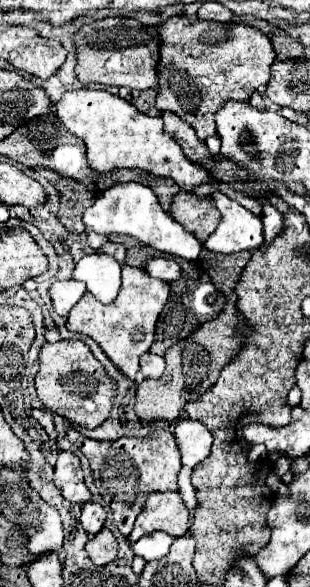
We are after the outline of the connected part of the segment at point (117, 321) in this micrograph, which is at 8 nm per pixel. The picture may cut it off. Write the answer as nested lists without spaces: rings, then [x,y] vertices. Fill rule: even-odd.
[[[123,264],[123,284],[119,290],[119,296],[111,304],[101,304],[91,296],[89,292],[75,304],[75,308],[69,312],[67,328],[71,332],[81,332],[91,336],[105,356],[129,378],[135,380],[139,372],[139,356],[149,350],[149,344],[155,336],[155,324],[159,318],[159,312],[163,304],[169,298],[169,284],[157,278],[147,276],[141,268],[133,268]]]

